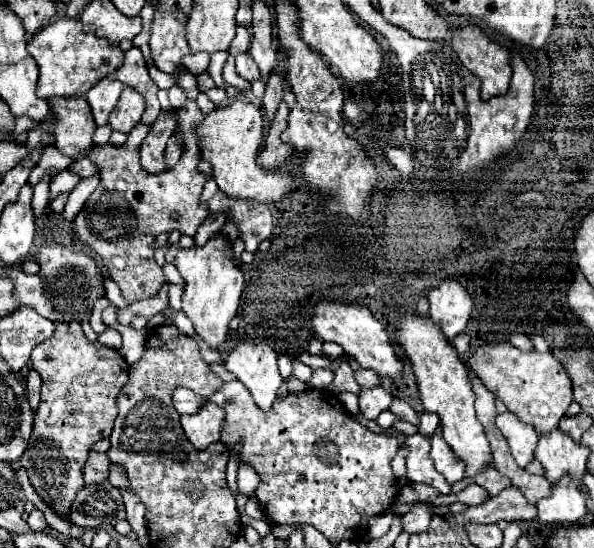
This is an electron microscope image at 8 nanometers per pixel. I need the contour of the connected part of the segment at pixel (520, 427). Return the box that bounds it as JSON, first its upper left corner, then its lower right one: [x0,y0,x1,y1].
[496,411,538,467]

